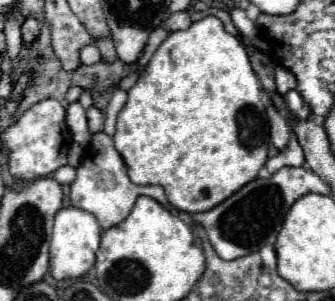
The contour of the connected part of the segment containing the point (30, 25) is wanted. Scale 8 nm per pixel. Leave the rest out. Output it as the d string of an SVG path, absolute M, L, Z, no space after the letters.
M26 18L26 22L22 24L22 38L24 38L26 42L32 42L32 40L38 38L38 34L40 34L40 24L38 24L38 20Z

